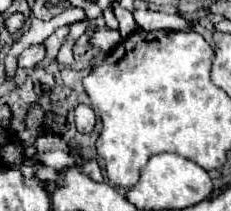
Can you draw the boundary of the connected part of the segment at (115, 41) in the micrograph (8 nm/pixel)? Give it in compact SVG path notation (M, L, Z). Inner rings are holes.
M96 26L88 38L88 42L96 48L100 48L102 52L110 52L114 50L120 42L122 42L122 36L118 30L112 30L108 26Z

